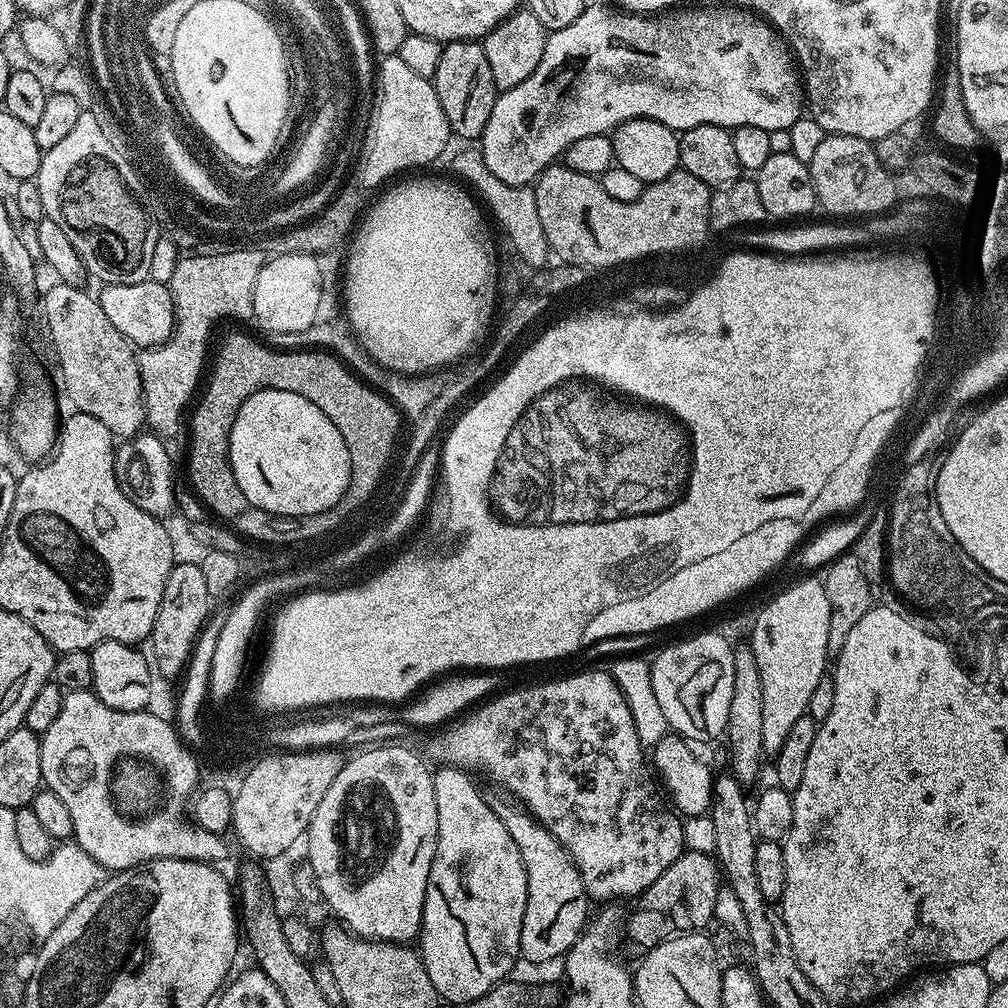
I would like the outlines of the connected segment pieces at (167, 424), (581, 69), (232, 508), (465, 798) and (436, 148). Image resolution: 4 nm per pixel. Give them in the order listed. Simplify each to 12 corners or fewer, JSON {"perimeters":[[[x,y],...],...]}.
{"perimeters":[[[264,253],[178,263],[172,337],[138,356],[144,419],[176,436],[212,327],[253,319]],[[585,7],[478,139],[528,186],[627,120],[791,128],[747,8]],[[232,332],[190,412],[188,484],[245,515],[230,462],[242,402],[290,390],[338,426],[352,496],[377,495],[401,413],[327,351]],[[462,768],[433,771],[418,955],[467,1006],[521,959],[526,870]],[[383,57],[363,146],[376,188],[438,159],[450,131],[433,81]]]}

